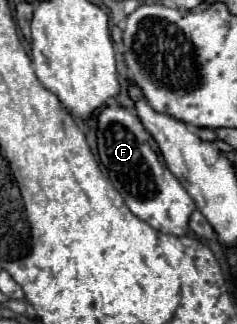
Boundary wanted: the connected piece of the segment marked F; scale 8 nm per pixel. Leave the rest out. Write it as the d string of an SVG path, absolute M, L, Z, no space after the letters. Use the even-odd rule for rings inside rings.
M106 106L98 114L98 154L108 170L108 178L122 194L126 206L140 220L148 222L154 230L184 236L188 230L190 214L196 210L194 200L188 196L178 178L160 160L158 148L150 132L142 126L138 114L122 106Z

